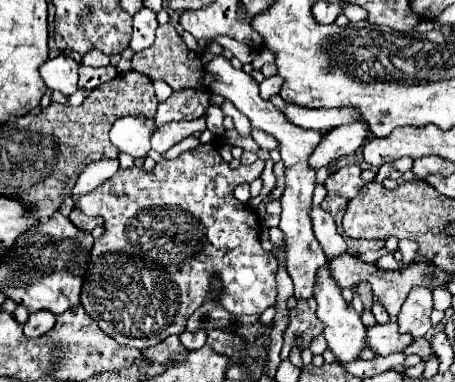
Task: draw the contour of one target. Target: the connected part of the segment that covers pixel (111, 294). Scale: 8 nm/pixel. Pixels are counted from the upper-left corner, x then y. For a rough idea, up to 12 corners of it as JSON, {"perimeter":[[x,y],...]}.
{"perimeter":[[213,143],[119,169],[81,305],[117,343],[275,305],[277,259]]}

